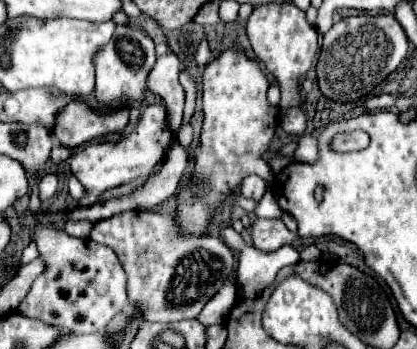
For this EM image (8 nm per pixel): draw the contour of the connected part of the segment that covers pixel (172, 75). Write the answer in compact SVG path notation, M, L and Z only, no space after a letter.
M165 53L153 65L147 75L147 89L164 100L167 109L167 122L171 129L179 129L183 121L185 91L179 83L181 59L175 53Z

